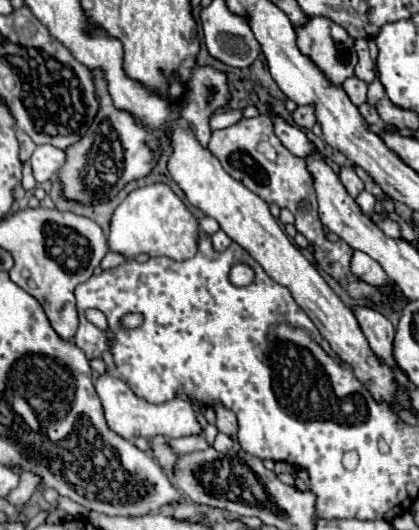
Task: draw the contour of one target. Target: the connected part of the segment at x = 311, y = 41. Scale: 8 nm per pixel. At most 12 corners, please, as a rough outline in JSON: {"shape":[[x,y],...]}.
{"shape":[[310,17],[298,49],[332,85],[354,75],[358,57],[344,27]]}

